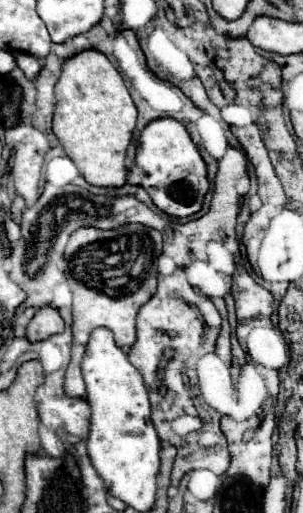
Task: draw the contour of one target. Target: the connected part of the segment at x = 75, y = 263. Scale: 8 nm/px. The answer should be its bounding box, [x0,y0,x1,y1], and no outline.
[63,223,163,397]

